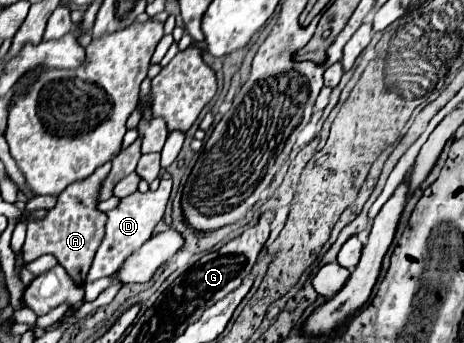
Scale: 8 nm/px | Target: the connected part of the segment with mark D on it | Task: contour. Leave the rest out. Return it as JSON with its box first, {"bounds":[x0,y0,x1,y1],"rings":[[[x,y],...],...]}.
{"bounds":[85,179,172,282],"rings":[[[162,179],[160,183],[162,183],[162,187],[158,187],[158,191],[148,191],[148,193],[136,191],[136,193],[124,197],[116,209],[108,211],[106,235],[104,235],[102,245],[96,251],[96,257],[93,259],[85,281],[93,282],[114,274],[126,261],[126,255],[140,249],[152,237],[152,231],[154,231],[156,223],[162,219],[166,203],[170,199],[170,191],[172,191],[172,179]]]}

